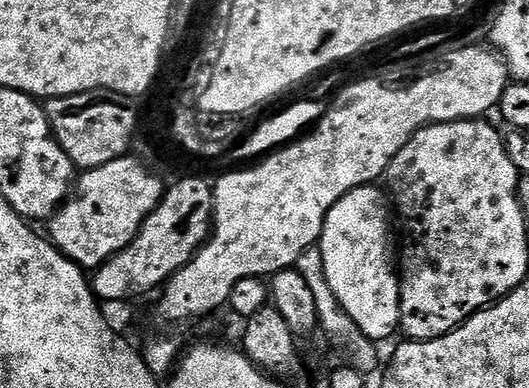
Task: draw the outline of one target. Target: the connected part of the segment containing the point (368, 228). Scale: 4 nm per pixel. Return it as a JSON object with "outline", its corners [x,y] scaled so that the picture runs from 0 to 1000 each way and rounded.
{"outline":[[[698,474],[669,485],[654,505],[647,505],[647,515],[639,515],[639,526],[631,526],[631,536],[624,536],[624,546],[612,570],[612,585],[605,601],[605,621],[601,626],[609,649],[609,680],[616,691],[616,722],[624,722],[624,742],[631,742],[631,763],[639,763],[639,784],[647,784],[647,794],[662,814],[662,825],[669,825],[669,835],[677,835],[677,845],[684,845],[684,856],[694,871],[701,871],[705,881],[724,884],[724,871],[745,863],[756,845],[756,722],[750,698],[745,693],[745,634],[733,626],[733,552],[737,562],[737,531],[730,518],[730,500],[724,487],[716,490],[716,477]]]}

